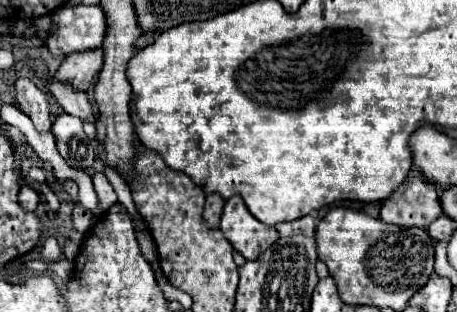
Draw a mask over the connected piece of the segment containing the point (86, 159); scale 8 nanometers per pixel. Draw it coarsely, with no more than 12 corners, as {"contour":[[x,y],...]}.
{"contour":[[61,114],[53,122],[59,154],[71,168],[93,166],[95,150],[83,122]]}

